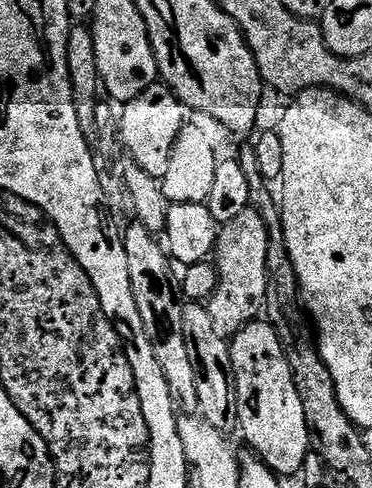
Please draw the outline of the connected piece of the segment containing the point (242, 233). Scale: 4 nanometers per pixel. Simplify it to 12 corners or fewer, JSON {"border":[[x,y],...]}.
{"border":[[253,207],[219,228],[210,325],[263,316],[268,227]]}

